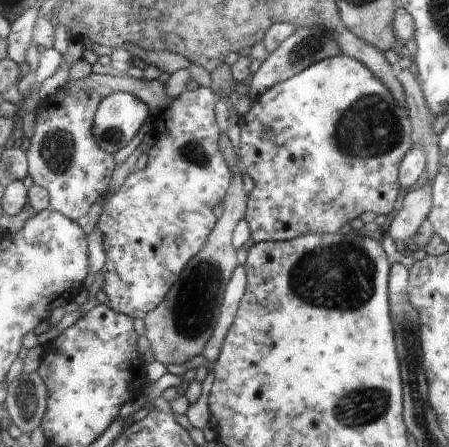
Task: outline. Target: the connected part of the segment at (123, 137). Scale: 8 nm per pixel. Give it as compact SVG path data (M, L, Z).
M117 91L100 100L91 132L104 152L113 154L131 142L147 116L149 110L142 99Z

